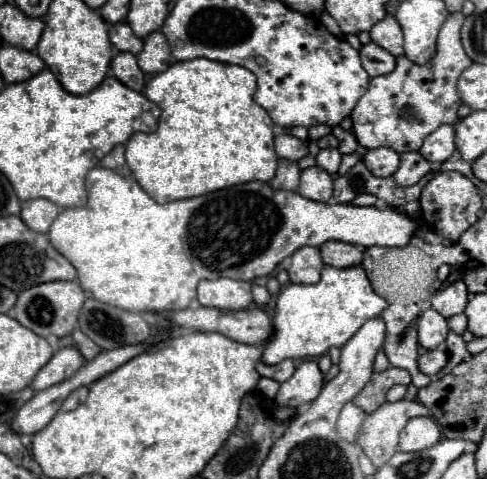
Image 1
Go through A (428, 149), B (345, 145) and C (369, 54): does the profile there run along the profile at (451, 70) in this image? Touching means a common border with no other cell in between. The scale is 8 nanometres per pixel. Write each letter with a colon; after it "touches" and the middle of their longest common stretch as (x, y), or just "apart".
A: touches (432, 132)
B: touches (356, 137)
C: touches (388, 73)

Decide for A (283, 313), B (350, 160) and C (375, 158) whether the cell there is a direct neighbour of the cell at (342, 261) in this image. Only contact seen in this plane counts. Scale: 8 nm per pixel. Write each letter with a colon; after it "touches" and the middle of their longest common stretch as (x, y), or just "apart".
A: touches (342, 268)
B: apart
C: apart

